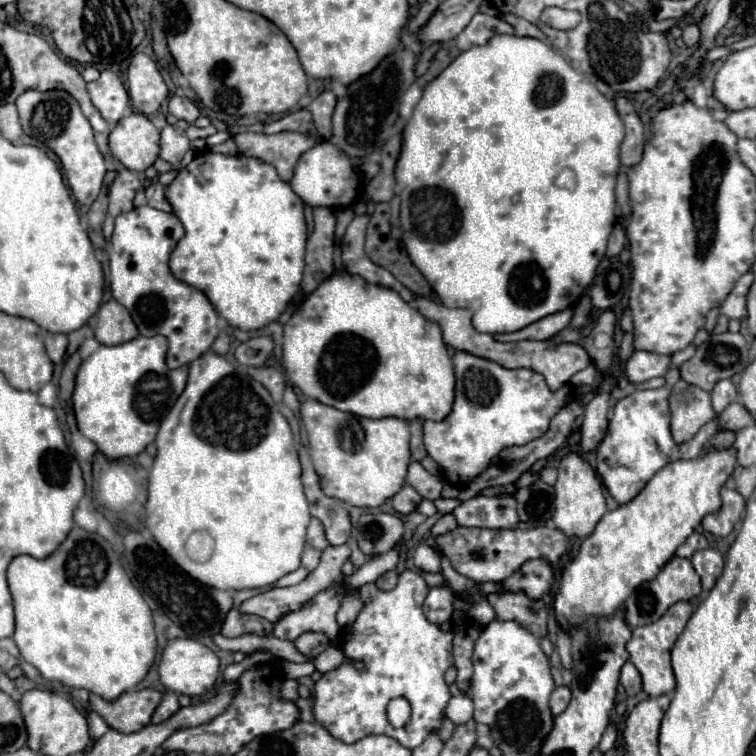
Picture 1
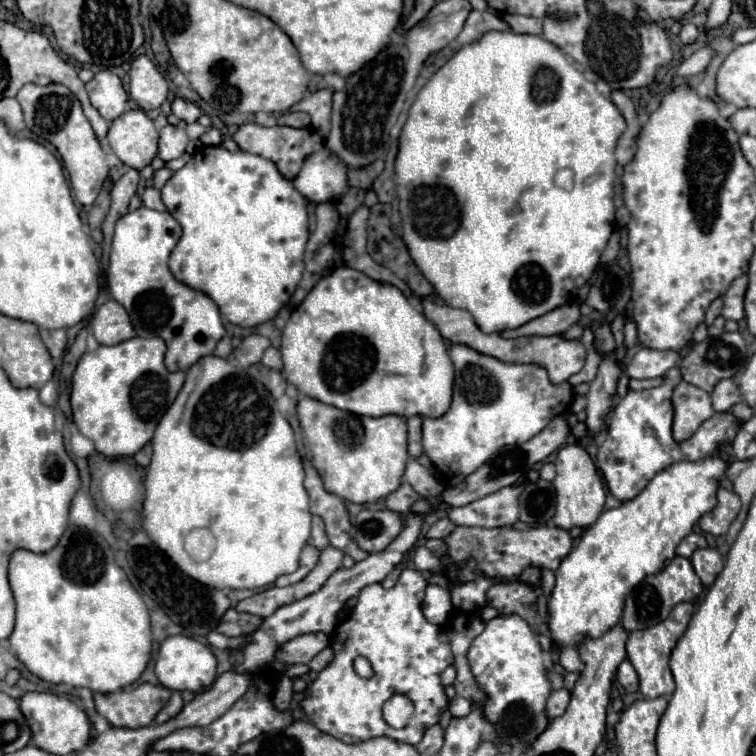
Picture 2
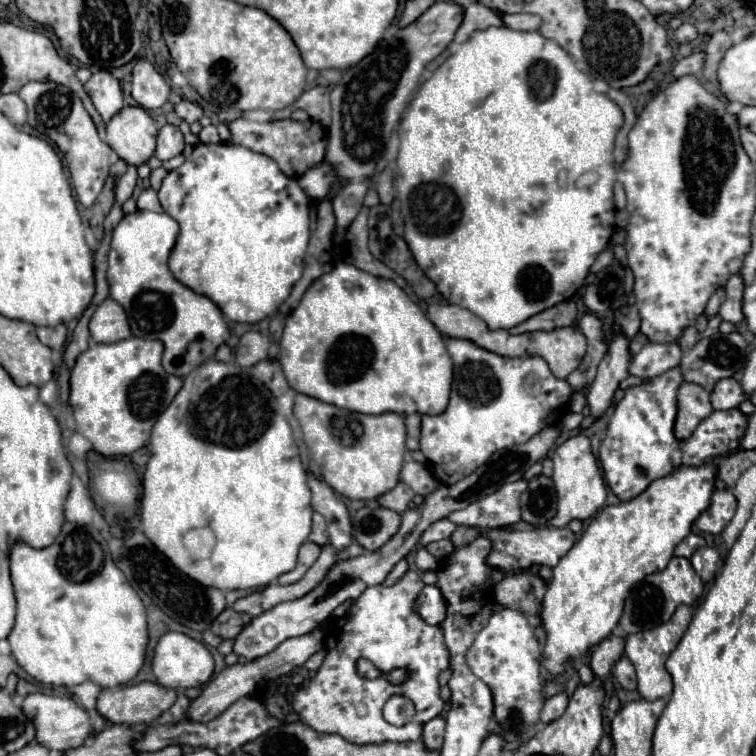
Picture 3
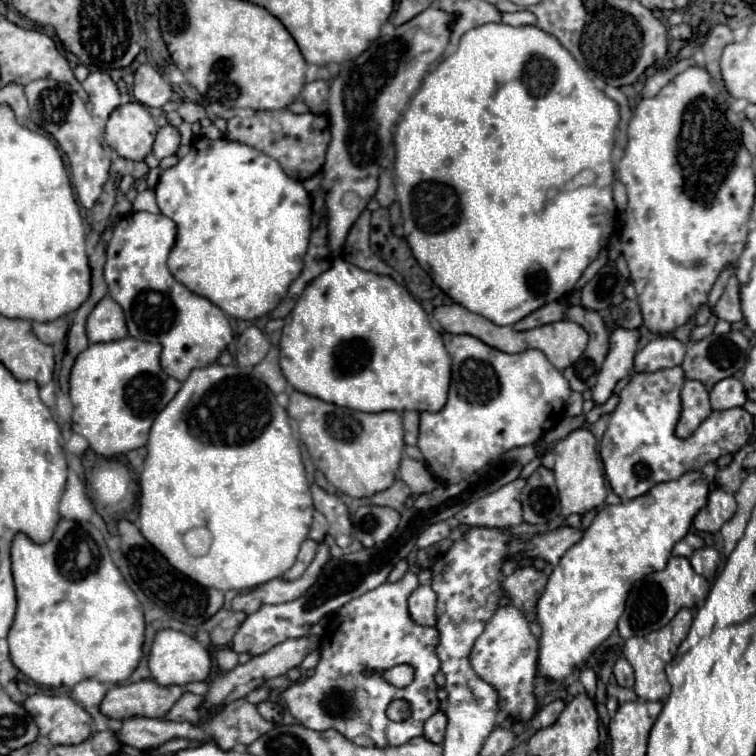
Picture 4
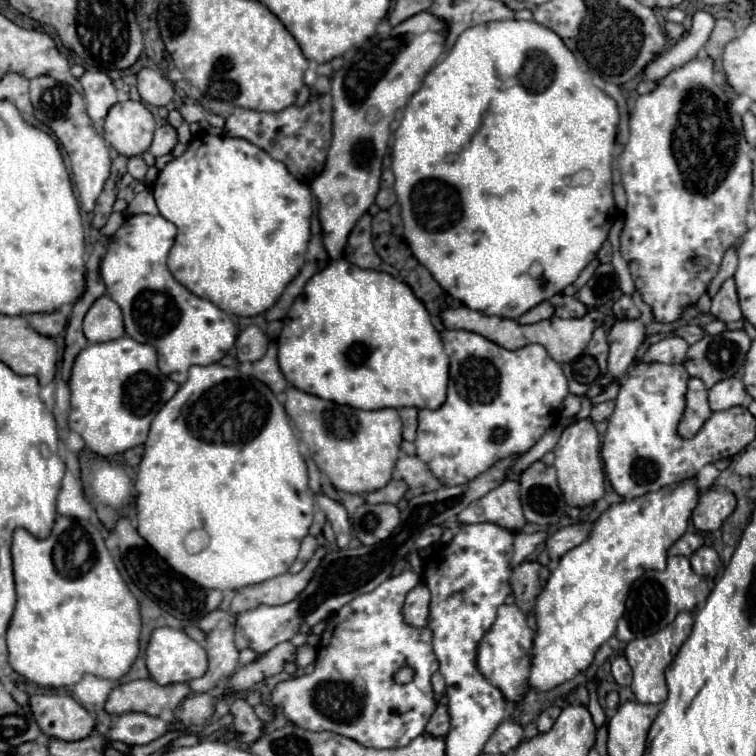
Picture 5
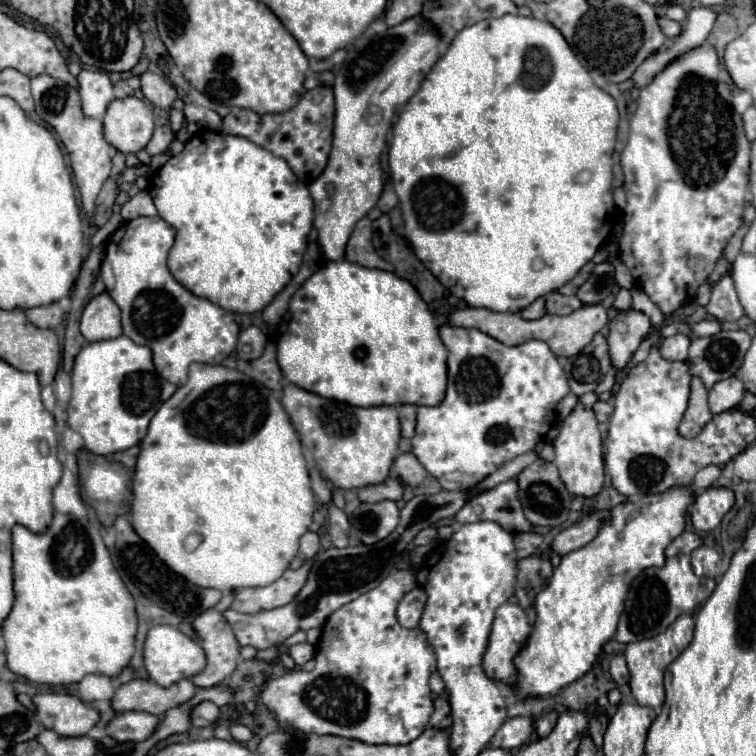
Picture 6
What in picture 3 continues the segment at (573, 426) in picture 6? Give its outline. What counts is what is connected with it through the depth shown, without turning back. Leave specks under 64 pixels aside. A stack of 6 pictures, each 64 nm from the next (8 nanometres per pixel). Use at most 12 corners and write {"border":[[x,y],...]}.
{"border":[[590,440],[552,452],[558,512],[552,526],[588,520],[606,502]]}

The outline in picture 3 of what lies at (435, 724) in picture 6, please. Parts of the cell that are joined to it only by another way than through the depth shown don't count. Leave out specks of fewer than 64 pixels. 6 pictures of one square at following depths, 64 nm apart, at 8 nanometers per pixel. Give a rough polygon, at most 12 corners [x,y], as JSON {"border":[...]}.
{"border":[[438,716],[424,724],[422,744],[440,750],[444,720]]}

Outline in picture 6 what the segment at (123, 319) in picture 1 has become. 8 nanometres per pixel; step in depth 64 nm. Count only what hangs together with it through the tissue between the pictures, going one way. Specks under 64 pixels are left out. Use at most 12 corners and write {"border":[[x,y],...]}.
{"border":[[106,292],[90,300],[80,330],[90,342],[122,334],[120,308]]}

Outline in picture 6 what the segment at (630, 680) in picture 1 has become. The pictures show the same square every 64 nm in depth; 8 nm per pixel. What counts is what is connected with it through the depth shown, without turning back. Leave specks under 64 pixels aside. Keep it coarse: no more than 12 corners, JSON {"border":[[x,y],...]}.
{"border":[[622,654],[610,658],[610,674],[616,684],[628,684],[630,672]]}

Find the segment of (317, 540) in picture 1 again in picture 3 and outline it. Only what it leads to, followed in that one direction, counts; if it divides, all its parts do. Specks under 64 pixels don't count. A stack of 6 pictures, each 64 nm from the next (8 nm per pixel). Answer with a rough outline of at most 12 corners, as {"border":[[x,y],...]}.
{"border":[[316,516],[310,540],[326,544],[326,522]]}

